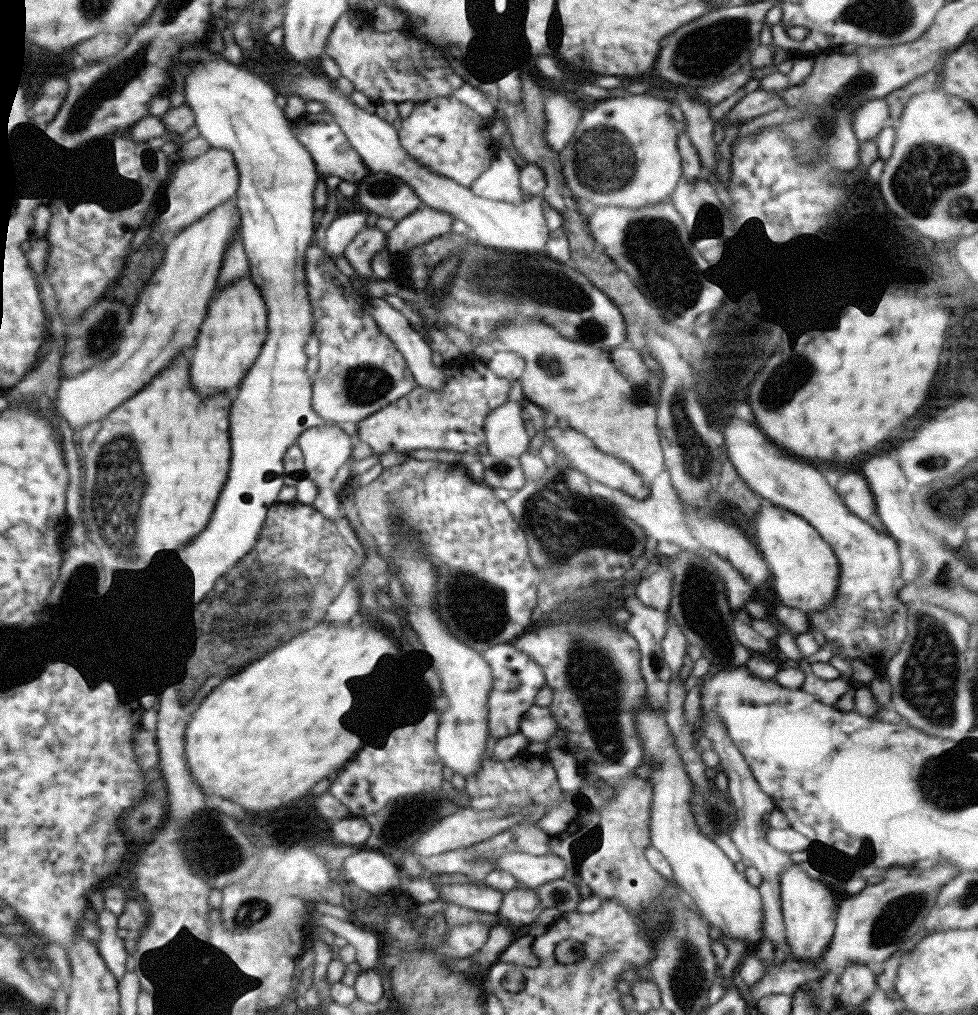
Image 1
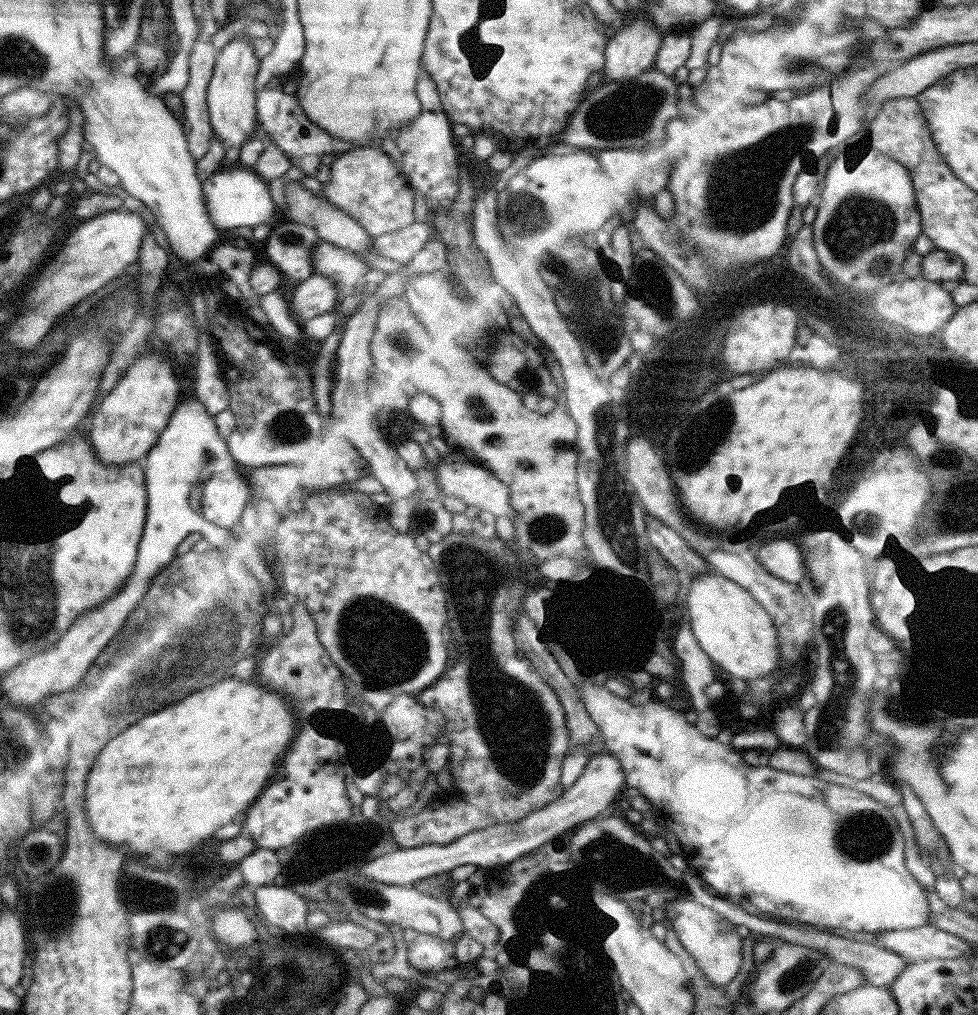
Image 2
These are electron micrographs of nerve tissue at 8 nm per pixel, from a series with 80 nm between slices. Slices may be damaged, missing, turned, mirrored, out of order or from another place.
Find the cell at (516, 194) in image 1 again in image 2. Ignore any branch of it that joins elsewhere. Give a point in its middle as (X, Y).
(401, 246)

